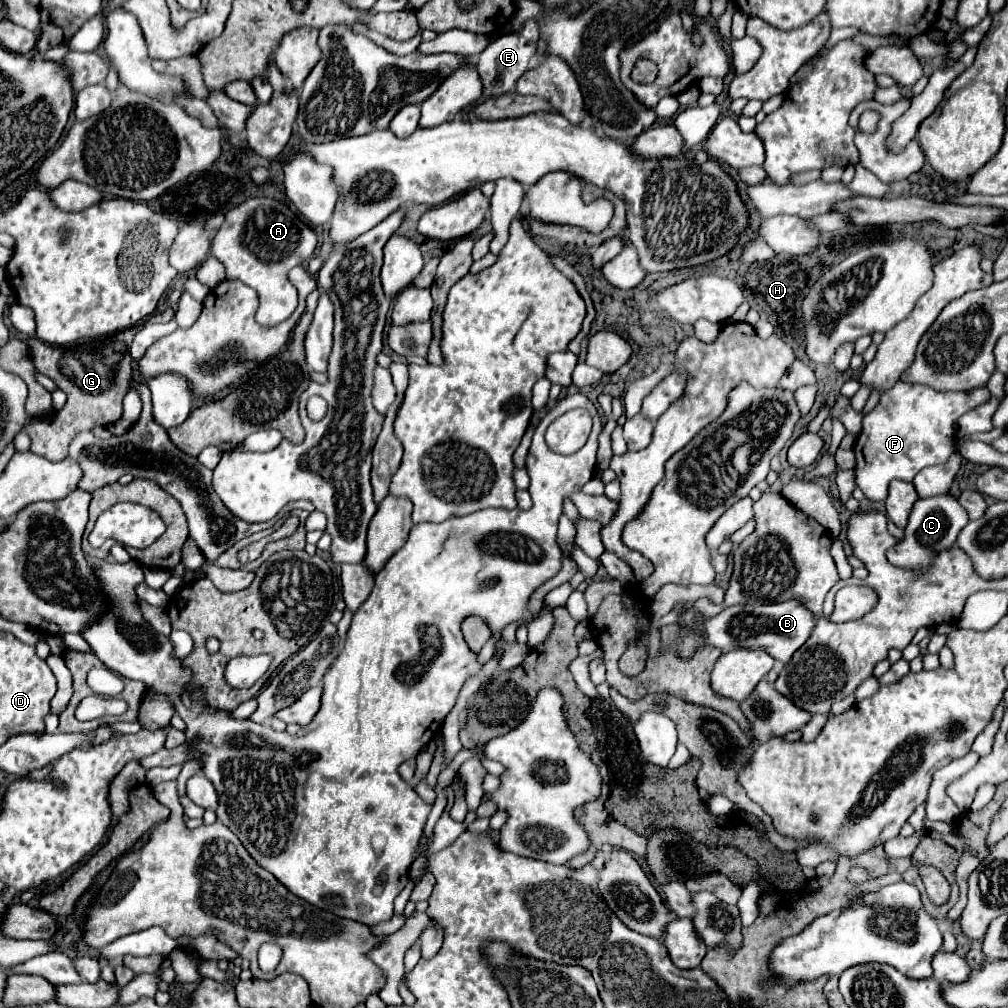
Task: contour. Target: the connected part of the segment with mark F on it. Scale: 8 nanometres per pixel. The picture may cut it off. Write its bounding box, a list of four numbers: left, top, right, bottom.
[855,381,989,501]

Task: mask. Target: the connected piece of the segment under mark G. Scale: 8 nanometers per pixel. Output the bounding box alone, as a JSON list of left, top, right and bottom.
[25,333,133,461]

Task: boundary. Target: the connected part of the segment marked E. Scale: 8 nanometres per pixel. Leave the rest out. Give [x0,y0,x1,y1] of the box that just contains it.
[473,21,539,105]

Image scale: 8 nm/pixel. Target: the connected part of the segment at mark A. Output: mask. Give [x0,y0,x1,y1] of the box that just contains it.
[209,197,317,327]

